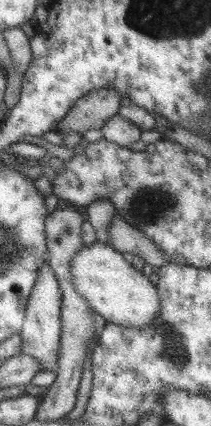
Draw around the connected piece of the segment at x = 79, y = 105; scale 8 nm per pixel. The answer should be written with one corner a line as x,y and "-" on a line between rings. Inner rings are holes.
92,90
77,99
65,117
59,121
56,133
78,133
81,137
88,129
102,129
107,120
113,118
120,109
121,96
115,90

